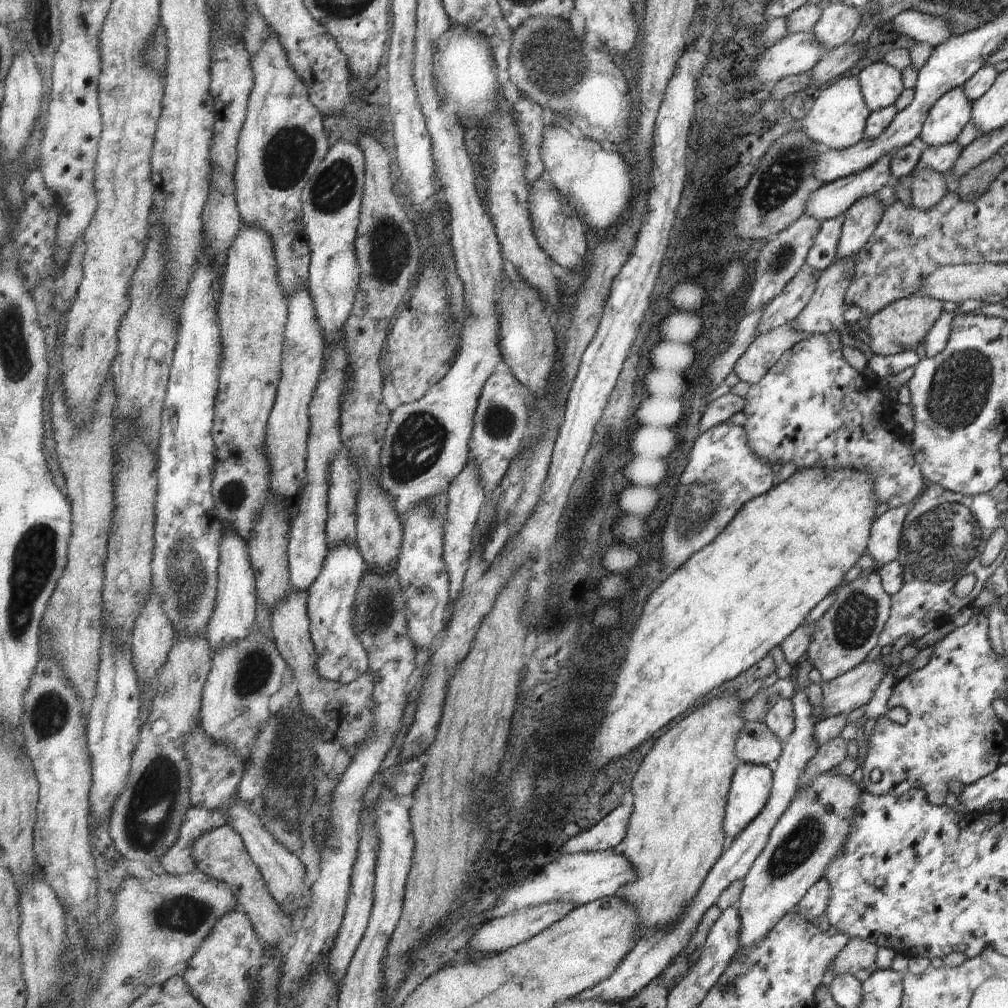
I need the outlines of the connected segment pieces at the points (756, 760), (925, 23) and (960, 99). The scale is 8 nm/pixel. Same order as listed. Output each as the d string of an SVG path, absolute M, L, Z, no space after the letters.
M745 721L737 734L737 760L741 764L769 764L779 758L781 745L781 740L769 732L764 722Z
M920 9L905 10L892 18L895 31L901 35L929 44L932 48L942 44L952 36L946 23L939 18L927 15Z
M954 87L929 108L916 143L929 147L954 142L970 118L971 102L965 99L960 87Z

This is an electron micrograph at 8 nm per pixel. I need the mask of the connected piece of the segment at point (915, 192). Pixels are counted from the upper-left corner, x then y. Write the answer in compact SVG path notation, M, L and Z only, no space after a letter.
M929 168L913 174L909 188L911 206L917 208L917 210L932 209L946 193L945 181L942 174L933 172Z

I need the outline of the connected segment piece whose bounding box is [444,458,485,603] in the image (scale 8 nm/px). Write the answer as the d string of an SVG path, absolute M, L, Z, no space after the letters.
M471 460L465 466L465 470L457 476L453 486L450 486L449 506L447 506L447 522L445 522L445 544L444 559L449 570L449 580L452 580L451 598L453 603L460 598L461 588L463 588L463 580L465 580L465 572L469 570L469 558L471 558L471 538L473 538L473 530L477 526L479 520L479 512L484 508L485 490L479 482L479 468L477 464Z

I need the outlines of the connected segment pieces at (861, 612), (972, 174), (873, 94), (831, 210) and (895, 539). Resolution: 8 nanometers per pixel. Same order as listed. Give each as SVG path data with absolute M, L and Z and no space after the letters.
M875 570L867 576L844 582L833 592L833 603L815 621L802 661L806 669L815 668L823 681L833 680L867 658L877 644L877 637L890 611L890 596L882 589Z
M995 154L981 162L981 164L973 166L969 172L963 173L963 176L960 176L957 182L958 187L955 194L961 200L973 200L973 198L981 196L987 190L991 181L995 180L997 174L1001 172L1006 156L1007 154Z
M882 61L863 68L857 74L856 82L869 112L893 105L904 90L900 72Z
M891 150L891 152L883 154L877 162L873 162L871 166L863 168L863 170L859 170L859 172L855 174L849 174L849 176L839 178L833 182L823 183L815 192L811 192L811 194L807 196L805 212L803 212L802 215L811 216L811 218L817 220L817 222L832 219L839 215L843 216L844 212L856 200L876 193L892 179L889 168L889 158L891 158L895 152L897 152L897 150Z
M895 506L873 519L865 554L869 554L873 562L877 562L877 567L897 560L901 526L907 516L908 508L908 506Z

